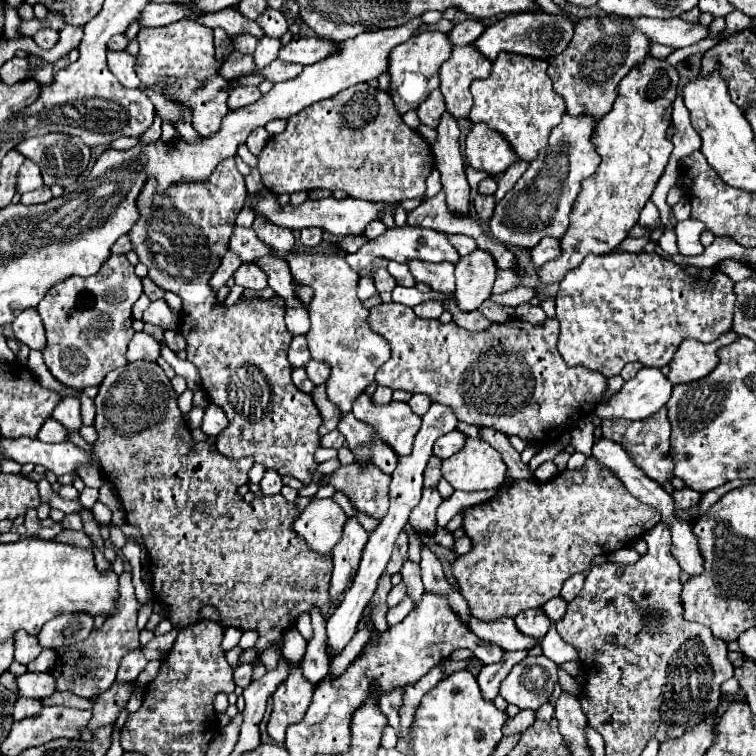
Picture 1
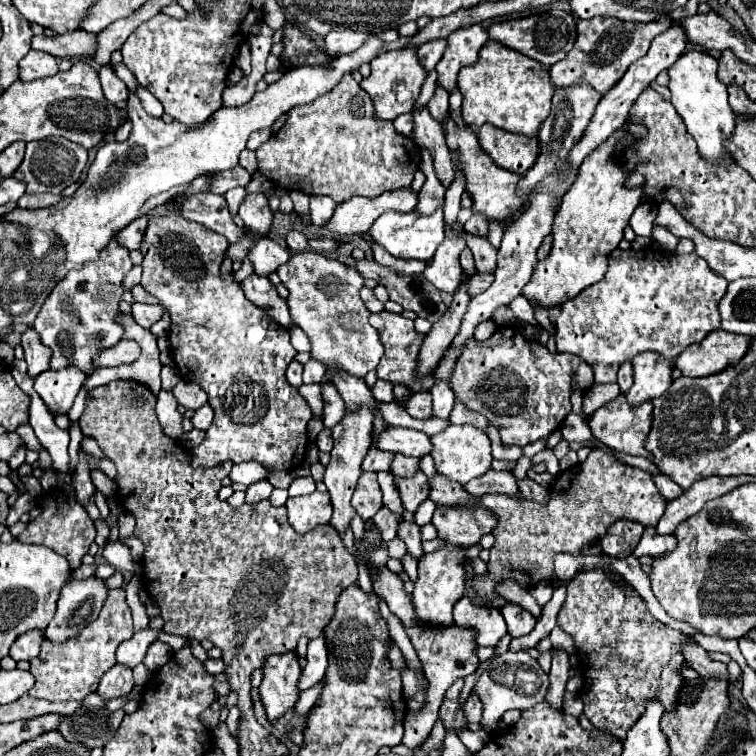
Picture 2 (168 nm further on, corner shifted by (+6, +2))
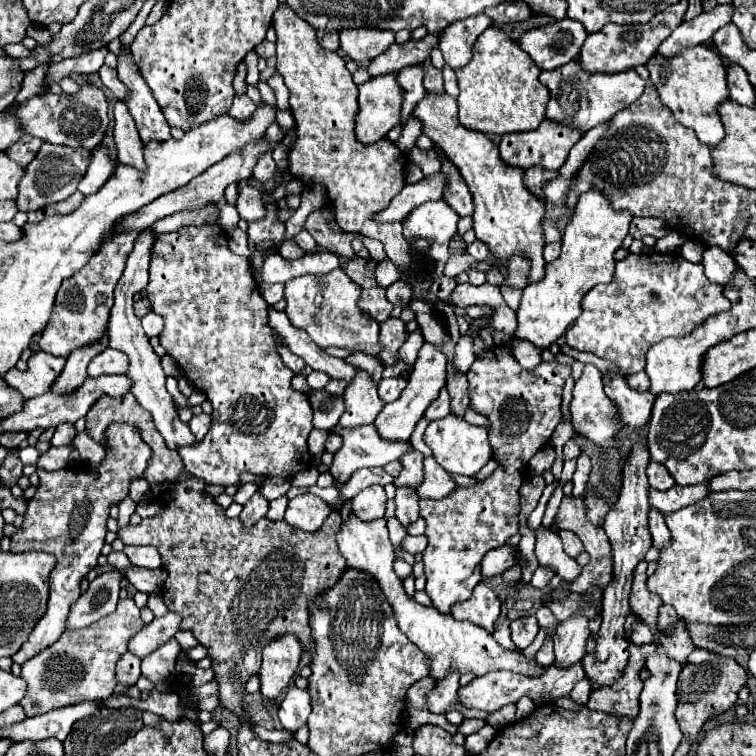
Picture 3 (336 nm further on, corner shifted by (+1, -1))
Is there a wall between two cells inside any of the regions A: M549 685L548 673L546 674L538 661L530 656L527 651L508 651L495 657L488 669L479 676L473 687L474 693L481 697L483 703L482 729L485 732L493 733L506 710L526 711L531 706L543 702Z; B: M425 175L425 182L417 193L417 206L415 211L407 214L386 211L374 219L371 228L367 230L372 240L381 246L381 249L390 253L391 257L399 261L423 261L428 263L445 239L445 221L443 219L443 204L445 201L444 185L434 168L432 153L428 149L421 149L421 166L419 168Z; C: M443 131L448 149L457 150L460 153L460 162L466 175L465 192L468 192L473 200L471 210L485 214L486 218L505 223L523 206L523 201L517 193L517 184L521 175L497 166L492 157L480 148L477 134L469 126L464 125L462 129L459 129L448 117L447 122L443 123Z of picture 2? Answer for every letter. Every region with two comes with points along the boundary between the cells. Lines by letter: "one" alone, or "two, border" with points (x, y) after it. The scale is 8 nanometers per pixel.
A: one
B: two, border (442, 209), (436, 209), (428, 215), (414, 211)
C: one

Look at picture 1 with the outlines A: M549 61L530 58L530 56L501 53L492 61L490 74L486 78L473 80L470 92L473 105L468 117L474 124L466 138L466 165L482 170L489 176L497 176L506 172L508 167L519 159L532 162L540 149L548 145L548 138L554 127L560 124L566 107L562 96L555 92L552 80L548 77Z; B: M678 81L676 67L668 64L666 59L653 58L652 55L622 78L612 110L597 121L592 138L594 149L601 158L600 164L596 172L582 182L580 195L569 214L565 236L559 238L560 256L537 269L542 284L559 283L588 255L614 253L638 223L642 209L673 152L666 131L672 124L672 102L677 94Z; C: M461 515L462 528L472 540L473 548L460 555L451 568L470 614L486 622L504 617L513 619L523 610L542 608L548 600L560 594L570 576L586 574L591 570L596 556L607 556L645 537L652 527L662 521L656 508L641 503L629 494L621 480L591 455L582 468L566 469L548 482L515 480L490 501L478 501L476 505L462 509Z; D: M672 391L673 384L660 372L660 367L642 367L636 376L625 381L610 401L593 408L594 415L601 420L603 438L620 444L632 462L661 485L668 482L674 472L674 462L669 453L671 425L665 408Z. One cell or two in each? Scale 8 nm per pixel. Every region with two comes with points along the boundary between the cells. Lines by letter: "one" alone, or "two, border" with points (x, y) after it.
A: two, border (474, 124), (476, 122), (484, 122), (497, 131), (509, 143), (519, 158)
B: one
C: one
D: two, border (664, 408), (661, 407), (643, 419), (610, 418), (601, 420)

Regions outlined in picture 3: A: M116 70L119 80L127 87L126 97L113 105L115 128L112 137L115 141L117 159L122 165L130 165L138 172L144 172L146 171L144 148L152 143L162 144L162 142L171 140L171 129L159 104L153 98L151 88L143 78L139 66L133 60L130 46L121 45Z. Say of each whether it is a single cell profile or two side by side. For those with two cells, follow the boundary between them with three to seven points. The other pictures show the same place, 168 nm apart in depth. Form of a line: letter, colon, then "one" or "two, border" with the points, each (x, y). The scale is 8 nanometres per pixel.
A: two, border (121, 101), (126, 106), (144, 147)

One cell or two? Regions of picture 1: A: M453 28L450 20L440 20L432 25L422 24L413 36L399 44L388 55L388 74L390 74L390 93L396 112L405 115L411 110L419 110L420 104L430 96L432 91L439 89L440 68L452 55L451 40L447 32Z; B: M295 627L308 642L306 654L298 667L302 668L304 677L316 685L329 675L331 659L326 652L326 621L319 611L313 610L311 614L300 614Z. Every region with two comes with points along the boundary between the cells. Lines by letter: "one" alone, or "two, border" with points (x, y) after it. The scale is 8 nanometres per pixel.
A: two, border (446, 33), (439, 30), (422, 30), (413, 36)
B: two, border (309, 614), (313, 628), (313, 635), (309, 642)

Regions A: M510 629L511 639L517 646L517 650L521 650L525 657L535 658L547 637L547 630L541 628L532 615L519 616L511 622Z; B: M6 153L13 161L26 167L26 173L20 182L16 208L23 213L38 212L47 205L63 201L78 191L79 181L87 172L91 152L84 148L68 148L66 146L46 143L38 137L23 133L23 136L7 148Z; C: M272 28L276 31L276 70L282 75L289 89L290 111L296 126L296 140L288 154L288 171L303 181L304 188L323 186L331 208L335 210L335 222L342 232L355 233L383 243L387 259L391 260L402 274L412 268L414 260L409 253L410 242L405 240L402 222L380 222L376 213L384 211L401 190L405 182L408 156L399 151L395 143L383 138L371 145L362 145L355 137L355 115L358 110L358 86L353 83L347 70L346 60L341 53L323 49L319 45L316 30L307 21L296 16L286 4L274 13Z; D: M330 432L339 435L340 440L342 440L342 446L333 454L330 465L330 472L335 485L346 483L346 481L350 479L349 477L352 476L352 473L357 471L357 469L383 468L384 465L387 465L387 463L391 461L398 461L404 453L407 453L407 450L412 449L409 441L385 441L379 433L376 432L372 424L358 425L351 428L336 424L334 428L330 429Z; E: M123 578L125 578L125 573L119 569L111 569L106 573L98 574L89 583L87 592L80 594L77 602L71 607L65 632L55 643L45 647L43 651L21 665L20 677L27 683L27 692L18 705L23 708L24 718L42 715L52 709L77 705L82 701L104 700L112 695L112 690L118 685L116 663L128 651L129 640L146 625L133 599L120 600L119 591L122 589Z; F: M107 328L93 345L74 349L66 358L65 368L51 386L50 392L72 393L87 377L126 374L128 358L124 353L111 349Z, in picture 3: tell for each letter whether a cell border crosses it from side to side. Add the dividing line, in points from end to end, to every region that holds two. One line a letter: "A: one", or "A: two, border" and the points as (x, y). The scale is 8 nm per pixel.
A: two, border (540, 627), (532, 642), (520, 649)
B: two, border (44, 142), (35, 154), (26, 166)
C: one
D: one
E: two, border (120, 600), (111, 612), (95, 622), (84, 627), (66, 629)
F: two, border (108, 346), (88, 363), (88, 375)

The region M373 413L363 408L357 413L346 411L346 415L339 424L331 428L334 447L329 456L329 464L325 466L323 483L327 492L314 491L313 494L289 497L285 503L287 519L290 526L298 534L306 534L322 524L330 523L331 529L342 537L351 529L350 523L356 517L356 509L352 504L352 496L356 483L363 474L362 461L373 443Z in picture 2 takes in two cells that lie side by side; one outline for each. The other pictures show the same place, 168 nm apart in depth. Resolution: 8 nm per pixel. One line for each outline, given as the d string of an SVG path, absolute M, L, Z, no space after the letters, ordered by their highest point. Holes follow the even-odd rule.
M363 408L357 413L346 411L346 415L339 424L331 428L334 447L329 456L329 464L325 466L323 483L327 493L331 496L333 513L330 519L331 529L342 537L351 529L350 523L356 517L356 509L352 504L352 496L355 492L356 483L363 474L362 461L373 443L373 413Z
M327 492L289 497L285 503L287 519L298 534L306 534L322 524L330 523L333 513L331 496Z

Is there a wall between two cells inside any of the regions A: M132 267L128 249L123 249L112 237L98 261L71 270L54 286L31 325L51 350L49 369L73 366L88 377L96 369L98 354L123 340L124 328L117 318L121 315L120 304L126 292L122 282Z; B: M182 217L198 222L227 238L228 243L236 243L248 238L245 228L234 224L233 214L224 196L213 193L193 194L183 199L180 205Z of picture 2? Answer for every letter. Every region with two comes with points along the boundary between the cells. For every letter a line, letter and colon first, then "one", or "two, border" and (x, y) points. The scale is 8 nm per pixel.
A: one
B: one

